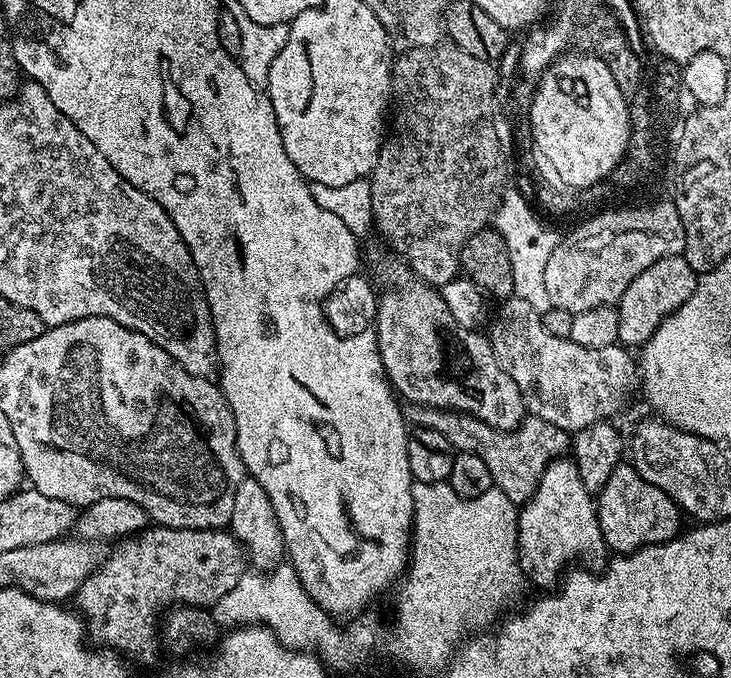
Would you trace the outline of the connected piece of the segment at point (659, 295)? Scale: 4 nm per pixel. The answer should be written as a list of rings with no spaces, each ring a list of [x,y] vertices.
[[[683,254],[658,258],[654,266],[646,266],[630,286],[626,286],[626,294],[622,294],[619,304],[615,305],[618,314],[618,341],[629,349],[639,349],[658,330],[658,326],[666,317],[678,310],[690,294],[694,294],[698,274],[686,262]]]

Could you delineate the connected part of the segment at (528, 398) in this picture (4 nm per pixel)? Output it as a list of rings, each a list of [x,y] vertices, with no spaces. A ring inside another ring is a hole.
[[[514,295],[499,307],[492,329],[486,332],[494,358],[498,358],[498,366],[514,378],[525,409],[542,418],[542,422],[574,434],[595,420],[612,418],[631,398],[632,391],[637,391],[638,364],[627,347],[614,343],[605,348],[587,348],[568,338],[549,334],[534,306]]]

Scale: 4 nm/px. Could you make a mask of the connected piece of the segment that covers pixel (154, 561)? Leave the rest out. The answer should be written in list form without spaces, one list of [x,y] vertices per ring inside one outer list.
[[[149,526],[134,536],[121,539],[113,548],[116,549],[113,552],[111,549],[105,555],[103,564],[90,574],[90,578],[86,578],[86,582],[82,582],[74,597],[74,608],[86,625],[87,635],[91,639],[93,636],[97,645],[115,650],[128,658],[150,651],[152,643],[155,640],[157,643],[158,617],[162,610],[182,604],[211,609],[212,604],[222,598],[222,594],[230,594],[230,590],[238,586],[246,571],[244,549],[231,531],[218,528]]]

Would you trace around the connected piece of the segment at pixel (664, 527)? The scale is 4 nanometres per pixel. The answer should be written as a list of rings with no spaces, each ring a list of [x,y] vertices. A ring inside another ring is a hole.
[[[631,462],[614,466],[610,478],[606,478],[606,486],[602,486],[595,501],[596,517],[604,535],[604,543],[613,553],[636,552],[639,548],[672,540],[682,531],[679,506],[665,492],[658,490],[658,486],[650,486],[650,482],[638,474]]]

